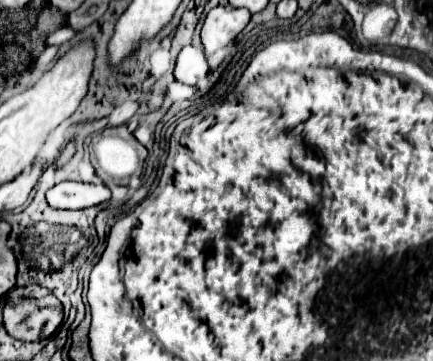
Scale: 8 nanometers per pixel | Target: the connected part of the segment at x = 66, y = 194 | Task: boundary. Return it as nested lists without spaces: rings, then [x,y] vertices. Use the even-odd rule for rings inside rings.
[[[64,183],[52,191],[52,207],[56,209],[86,209],[110,199],[110,189],[102,183]]]

